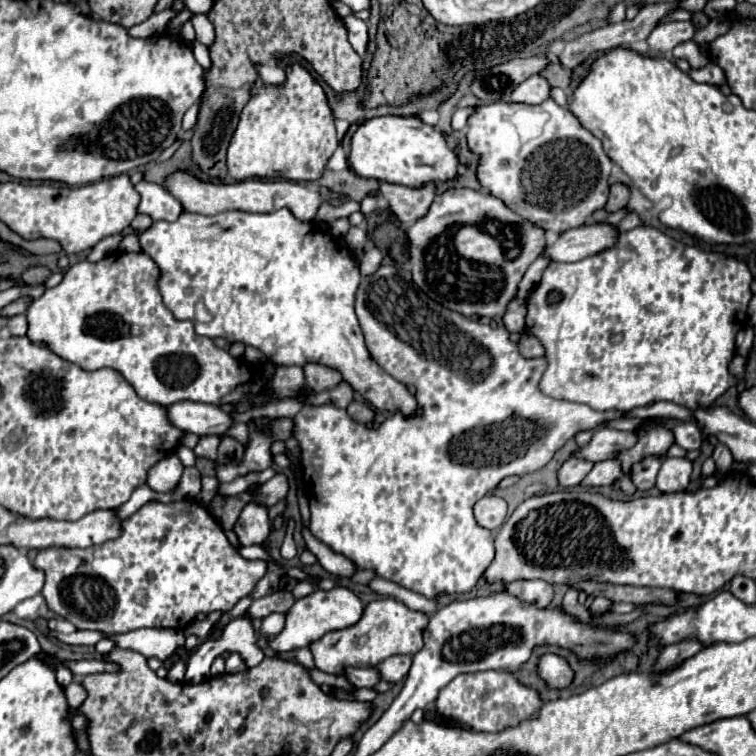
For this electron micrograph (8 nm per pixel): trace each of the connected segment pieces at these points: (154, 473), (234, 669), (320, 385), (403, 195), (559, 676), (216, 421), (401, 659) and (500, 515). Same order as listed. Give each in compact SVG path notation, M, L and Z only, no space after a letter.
M167 455L163 457L163 461L157 461L149 471L147 471L147 485L153 491L159 493L169 493L175 489L175 485L179 483L183 473L183 465L177 459L177 455Z
M229 653L225 659L225 673L241 673L243 669L247 669L243 657L239 653Z
M307 363L303 369L305 369L305 385L313 391L333 389L343 381L339 371L329 369L325 365L319 365L319 363Z
M381 183L381 195L403 227L411 227L419 217L427 215L427 209L435 199L435 185L425 185L419 189L393 185L393 193L389 193L389 183Z
M545 653L537 661L537 675L545 681L549 689L565 689L573 683L573 669L569 661L555 653Z
M179 401L175 405L165 407L165 411L171 425L175 425L185 433L223 437L223 433L233 425L233 419L217 405Z
M395 655L395 657L389 657L387 661L381 661L373 669L379 673L379 677L383 681L397 683L409 673L409 667L411 667L411 657L409 655Z
M485 495L475 503L475 519L481 527L497 531L507 517L507 503L501 497Z

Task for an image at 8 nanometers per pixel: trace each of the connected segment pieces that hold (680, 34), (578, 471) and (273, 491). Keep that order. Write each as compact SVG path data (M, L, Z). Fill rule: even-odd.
M675 21L675 23L665 23L657 25L651 35L647 37L647 45L653 53L671 53L675 45L689 41L695 35L697 27L691 21Z
M567 459L559 471L557 471L557 479L561 487L575 487L583 481L583 477L591 471L593 463L583 461L583 459Z
M277 473L271 481L263 483L263 487L259 487L259 493L257 493L257 503L263 503L267 507L275 505L277 501L285 499L289 491L289 477L285 473Z

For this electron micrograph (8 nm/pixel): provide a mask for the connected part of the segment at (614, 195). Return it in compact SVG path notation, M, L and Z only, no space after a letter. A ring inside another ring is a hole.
M623 183L611 185L611 189L609 189L609 199L607 199L607 205L605 205L605 211L615 213L615 211L623 209L627 203L629 203L629 187L623 185Z

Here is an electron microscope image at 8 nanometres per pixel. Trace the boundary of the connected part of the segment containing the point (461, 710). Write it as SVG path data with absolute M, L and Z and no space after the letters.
M477 671L457 675L447 687L443 687L437 697L437 711L475 731L497 733L503 727L513 727L519 725L523 719L535 717L541 703L543 701L539 699L537 691L521 685L511 673Z

